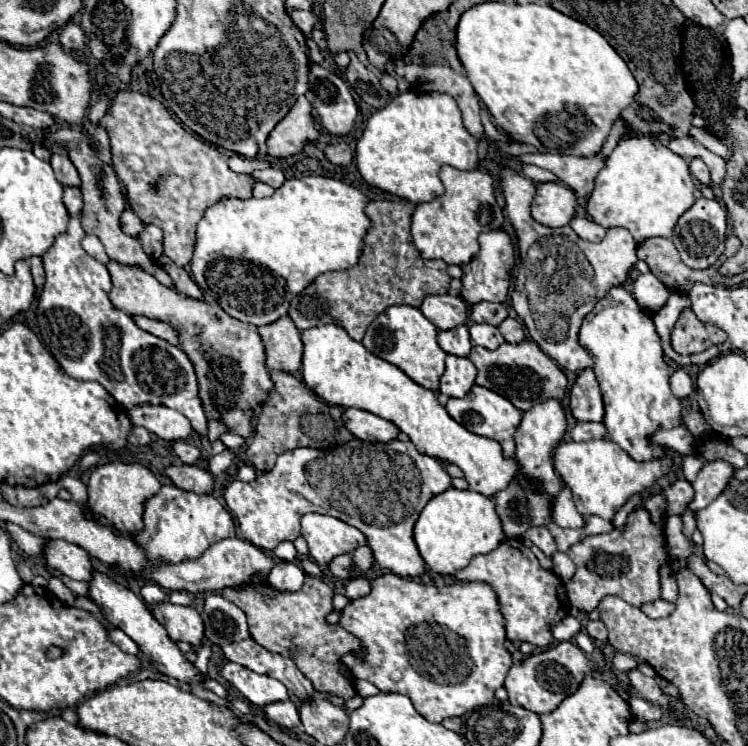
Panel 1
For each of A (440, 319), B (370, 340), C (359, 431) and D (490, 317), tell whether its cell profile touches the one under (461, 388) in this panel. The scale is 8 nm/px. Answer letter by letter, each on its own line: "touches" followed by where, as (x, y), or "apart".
A: apart
B: touches (442, 373)
C: apart
D: apart

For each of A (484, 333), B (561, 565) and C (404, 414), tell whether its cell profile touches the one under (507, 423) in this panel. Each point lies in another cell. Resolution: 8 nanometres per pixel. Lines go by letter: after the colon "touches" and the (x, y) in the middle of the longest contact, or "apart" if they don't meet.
A: apart
B: apart
C: touches (477, 433)

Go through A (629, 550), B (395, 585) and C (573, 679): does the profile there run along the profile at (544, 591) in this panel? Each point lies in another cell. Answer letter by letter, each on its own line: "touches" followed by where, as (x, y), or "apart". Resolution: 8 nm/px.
A: touches (567, 596)
B: touches (497, 599)
C: touches (545, 647)

